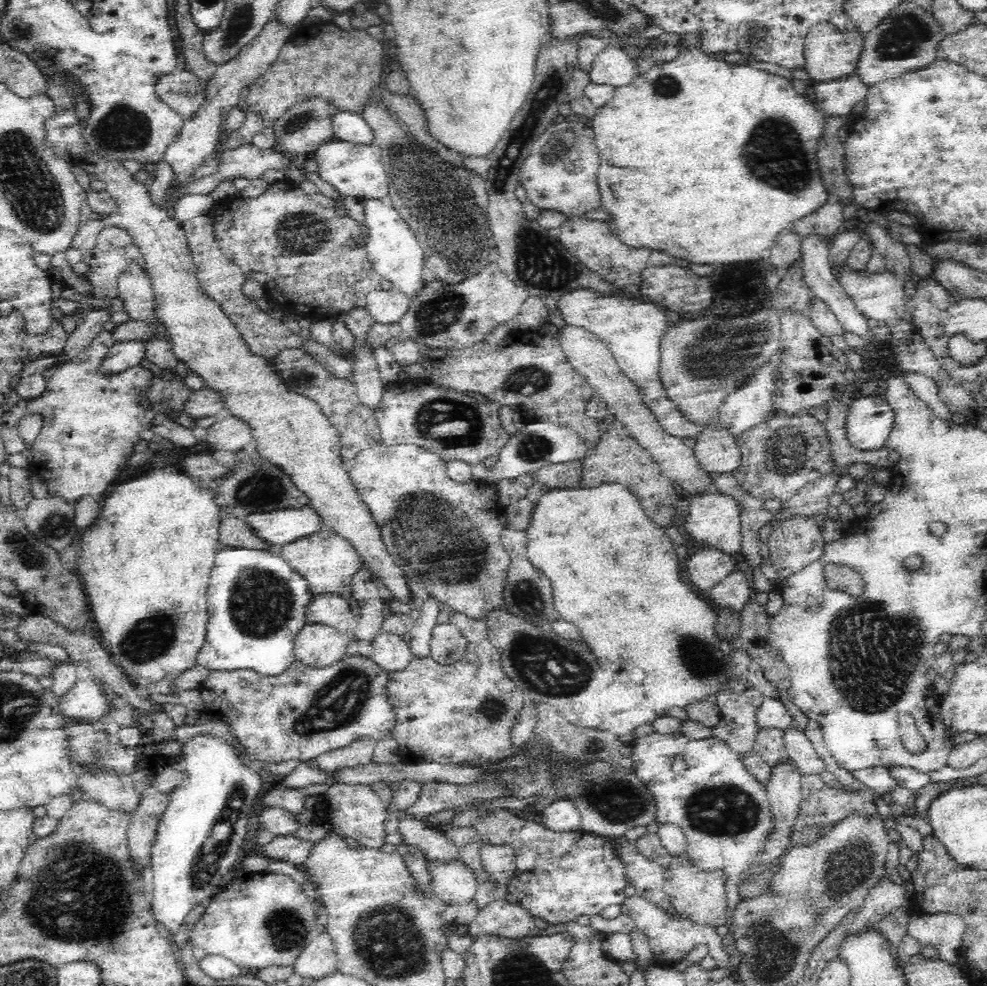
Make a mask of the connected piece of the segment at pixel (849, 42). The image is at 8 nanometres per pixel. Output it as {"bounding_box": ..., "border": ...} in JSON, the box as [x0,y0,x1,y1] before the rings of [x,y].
{"bounding_box":[804,23,862,82],"border":[[[828,23],[811,26],[805,38],[804,68],[808,72],[809,79],[826,82],[853,74],[862,48],[861,40],[862,34],[853,28],[848,31],[839,31],[834,25]]]}

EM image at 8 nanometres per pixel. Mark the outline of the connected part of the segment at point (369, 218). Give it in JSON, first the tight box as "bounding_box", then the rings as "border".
{"bounding_box":[360,198,426,296],"border":[[[383,198],[360,199],[362,206],[364,206],[364,208],[362,208],[362,214],[364,214],[364,228],[366,228],[366,234],[364,234],[363,241],[367,257],[376,271],[378,271],[383,277],[390,279],[398,290],[404,291],[406,295],[410,296],[410,294],[419,287],[419,284],[423,279],[426,258],[425,250],[422,248],[418,238],[416,238],[409,223],[398,214],[398,211],[394,211],[394,208],[386,206],[382,199]]]}

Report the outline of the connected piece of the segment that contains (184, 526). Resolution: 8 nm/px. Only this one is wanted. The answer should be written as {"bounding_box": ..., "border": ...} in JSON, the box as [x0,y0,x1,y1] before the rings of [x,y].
{"bounding_box":[76,466,223,697],"border":[[[158,466],[142,477],[114,486],[101,503],[101,512],[96,519],[96,524],[92,524],[84,534],[80,534],[80,542],[76,544],[82,552],[78,572],[82,576],[80,580],[84,582],[83,590],[91,621],[96,627],[100,641],[111,652],[112,660],[121,668],[126,679],[132,682],[137,691],[140,691],[145,697],[151,694],[174,695],[178,693],[178,682],[182,674],[198,664],[198,654],[202,652],[204,642],[206,642],[209,616],[206,612],[206,594],[204,592],[206,592],[206,584],[209,582],[208,576],[210,576],[214,560],[216,560],[214,556],[218,550],[223,550],[218,536],[219,517],[216,512],[219,511],[219,506],[212,502],[211,494],[204,496],[204,491],[198,490],[194,486],[193,478],[190,478],[183,471],[164,466]]]}

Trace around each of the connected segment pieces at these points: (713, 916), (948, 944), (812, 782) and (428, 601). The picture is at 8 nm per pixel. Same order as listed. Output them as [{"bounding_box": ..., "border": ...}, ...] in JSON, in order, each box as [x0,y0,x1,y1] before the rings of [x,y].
[{"bounding_box":[663,851,730,926],"border":[[[688,851],[673,856],[663,865],[663,889],[678,913],[696,923],[719,926],[728,920],[726,884],[730,877],[724,869],[704,869],[694,863]]]},{"bounding_box":[908,912,965,962],"border":[[[937,912],[914,914],[908,926],[908,934],[919,943],[938,945],[940,958],[954,962],[961,960],[958,947],[965,932],[965,918],[960,914]]]},{"bounding_box":[791,776,880,843],"border":[[[802,776],[802,802],[800,802],[799,820],[793,826],[791,842],[805,843],[826,834],[835,824],[846,820],[848,816],[880,817],[878,806],[862,792],[845,791],[822,783],[820,776]]]},{"bounding_box":[409,590,441,656],"border":[[[428,590],[428,596],[423,600],[420,616],[413,622],[410,629],[409,647],[411,653],[416,656],[430,656],[431,655],[431,640],[432,629],[437,624],[438,616],[441,609],[439,608],[439,600],[436,595]]]}]

